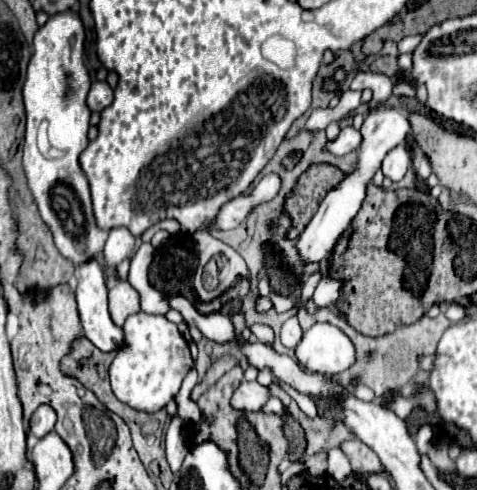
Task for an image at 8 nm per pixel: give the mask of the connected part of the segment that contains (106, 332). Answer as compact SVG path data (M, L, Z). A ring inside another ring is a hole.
M93 259L93 261L85 261L81 265L75 267L75 277L77 277L77 289L75 289L75 299L77 299L77 307L79 307L79 317L81 317L81 327L85 337L97 345L101 351L113 351L117 347L121 347L123 341L123 333L121 327L113 325L113 319L109 315L107 309L107 281L105 281L105 273L103 273L103 265Z

